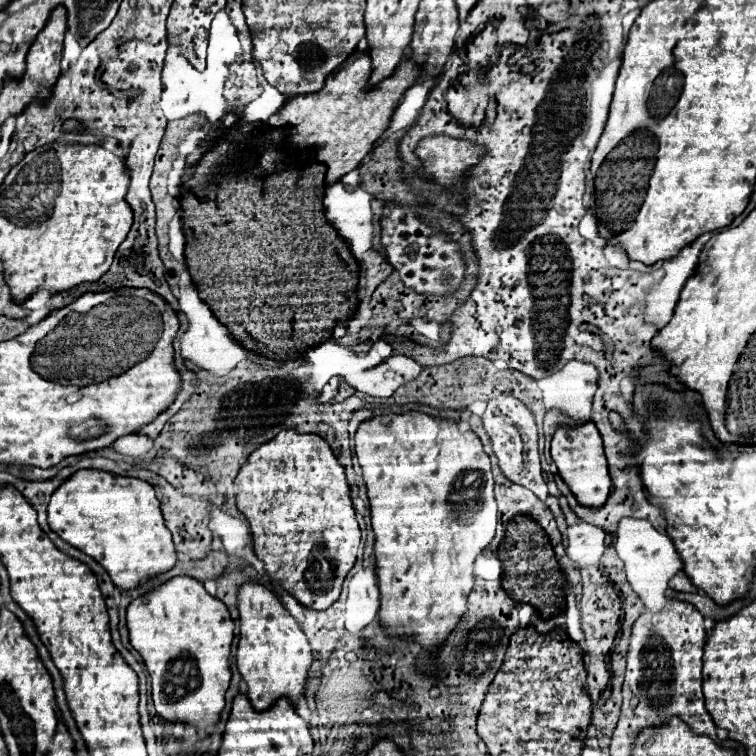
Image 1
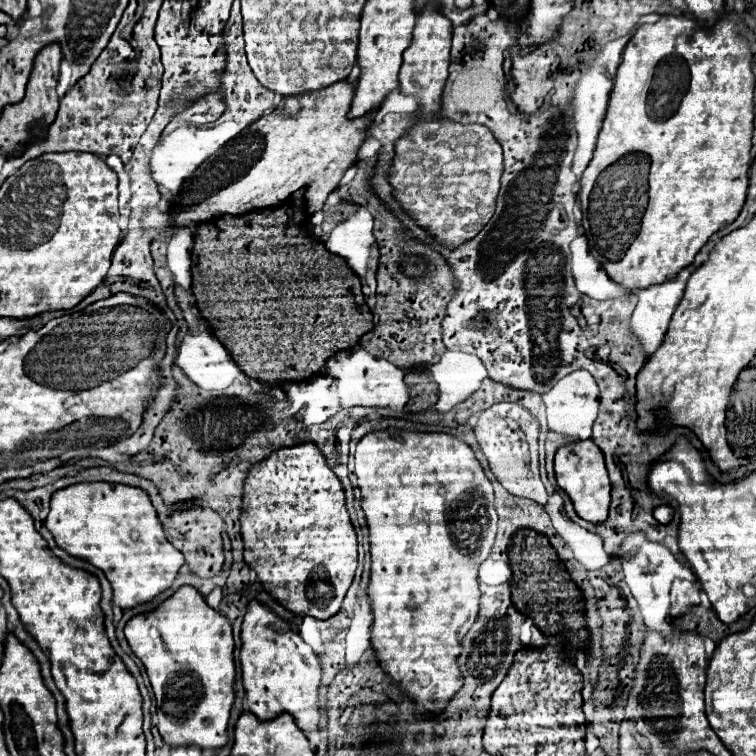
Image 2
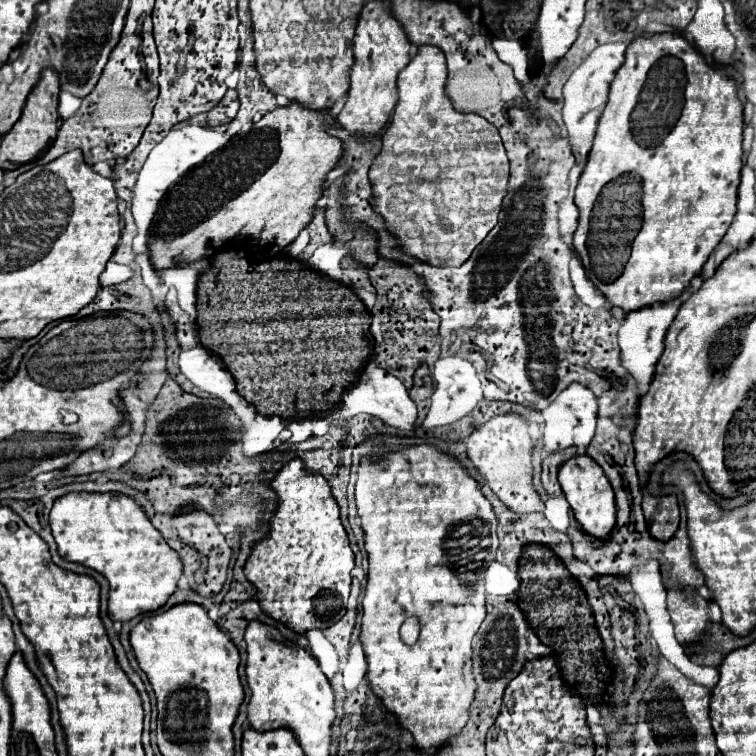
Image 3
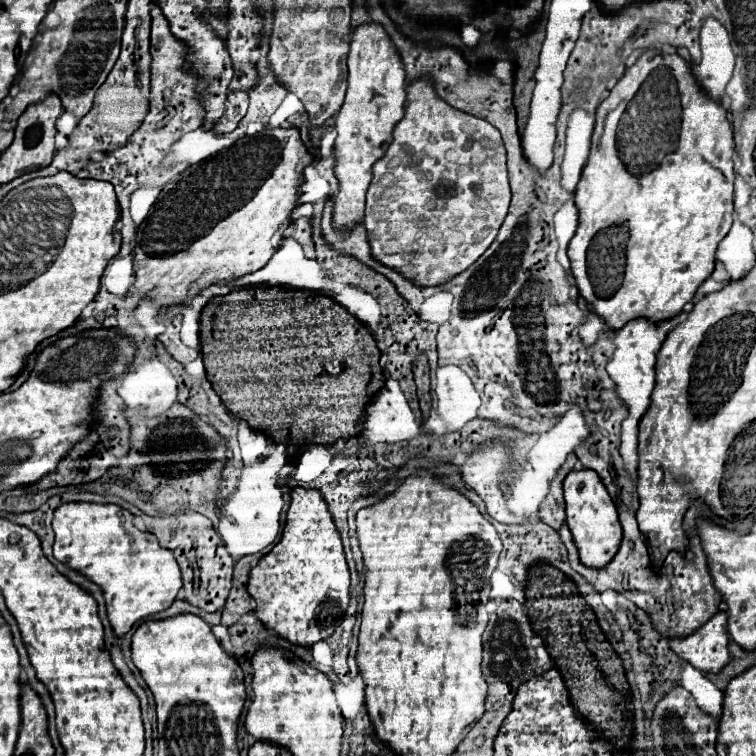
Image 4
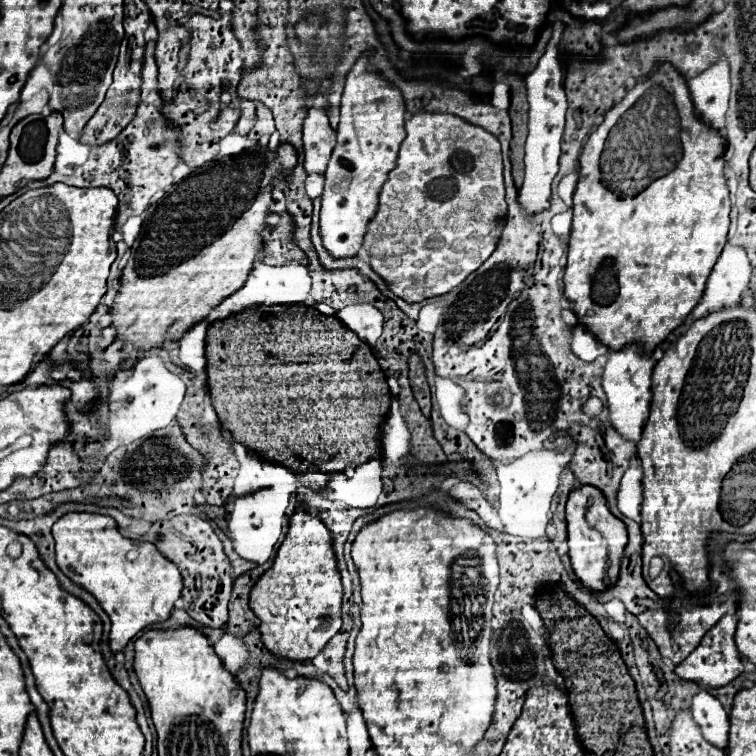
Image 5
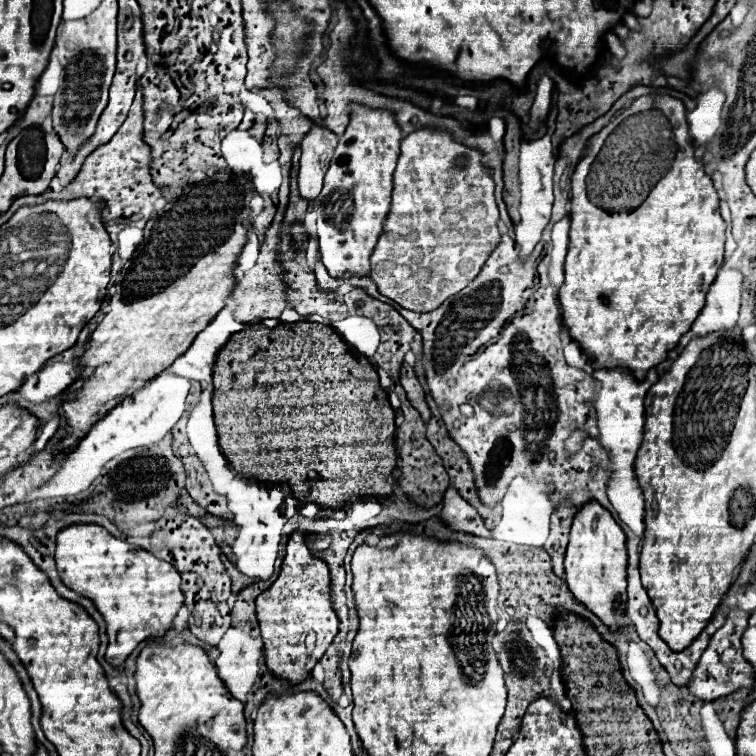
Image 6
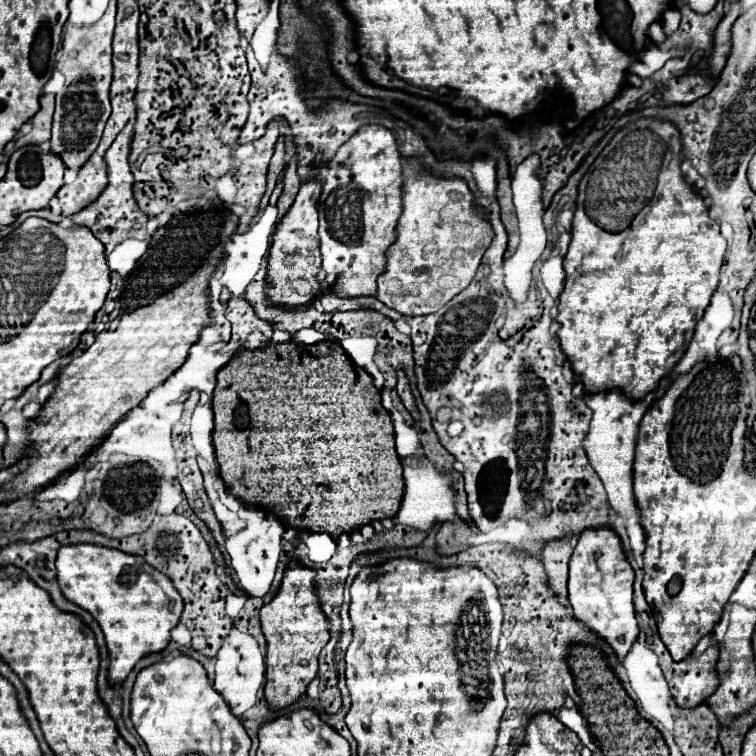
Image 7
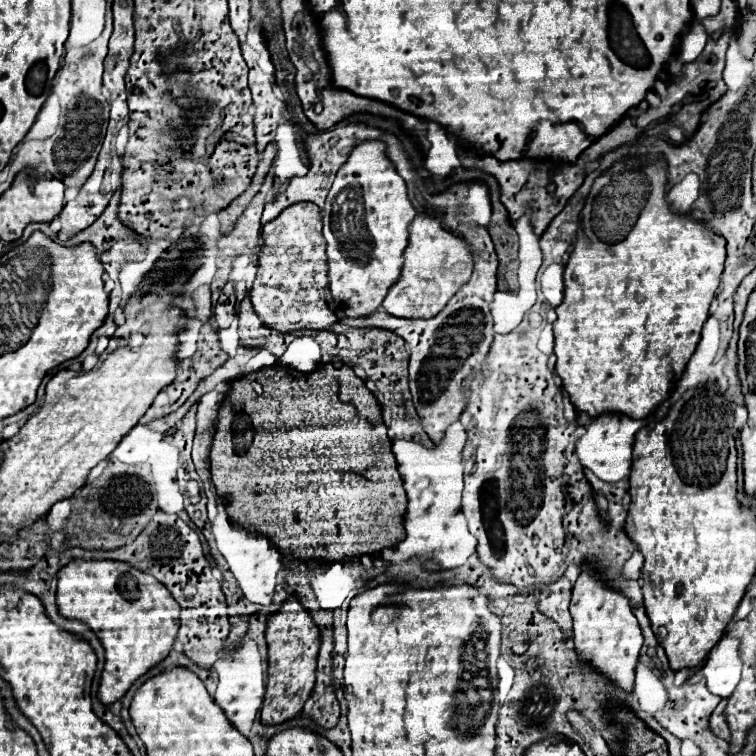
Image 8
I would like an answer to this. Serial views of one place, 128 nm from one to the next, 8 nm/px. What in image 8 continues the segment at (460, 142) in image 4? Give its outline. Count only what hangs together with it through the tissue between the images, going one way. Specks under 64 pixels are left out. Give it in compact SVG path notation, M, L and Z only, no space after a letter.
M418 214L412 222L410 242L404 252L404 268L398 284L394 284L384 300L384 310L398 318L418 320L434 318L448 300L468 282L472 274L472 254L466 242L440 226L440 220L434 216Z

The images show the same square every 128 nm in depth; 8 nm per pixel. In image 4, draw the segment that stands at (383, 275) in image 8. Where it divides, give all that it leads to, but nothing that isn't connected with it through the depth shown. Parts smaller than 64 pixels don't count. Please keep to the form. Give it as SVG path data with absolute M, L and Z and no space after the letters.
M364 24L358 26L352 34L350 54L348 54L348 90L346 100L336 116L336 142L334 142L334 176L338 178L338 192L334 194L334 210L332 210L332 226L340 232L352 230L356 224L364 220L364 202L366 192L372 182L372 166L380 160L386 148L392 142L392 130L404 116L404 102L406 102L406 74L404 66L400 64L400 56L396 56L394 44L388 40L388 34L378 24Z

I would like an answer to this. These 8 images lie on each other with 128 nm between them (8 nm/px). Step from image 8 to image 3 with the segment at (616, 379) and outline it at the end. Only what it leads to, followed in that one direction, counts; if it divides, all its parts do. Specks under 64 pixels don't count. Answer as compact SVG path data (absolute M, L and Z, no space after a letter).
M666 32L666 34L656 34L652 38L640 36L634 42L630 42L630 46L626 48L626 62L616 72L616 78L610 84L610 96L598 122L594 146L590 150L588 162L576 186L576 206L580 210L580 220L578 220L578 230L574 232L572 246L586 270L586 276L610 302L610 308L622 308L622 312L628 314L652 304L674 300L686 290L690 280L702 272L706 260L722 240L724 232L728 230L736 214L740 168L742 168L742 128L744 128L742 104L738 100L736 82L726 78L720 66L712 66L706 60L702 60L702 54L694 46L690 46L682 34Z

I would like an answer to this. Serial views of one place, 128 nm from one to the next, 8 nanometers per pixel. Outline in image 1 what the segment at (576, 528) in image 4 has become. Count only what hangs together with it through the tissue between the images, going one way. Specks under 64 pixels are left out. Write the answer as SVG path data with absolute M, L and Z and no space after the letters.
M588 422L578 428L558 428L558 432L552 438L552 460L558 468L558 474L568 484L570 492L576 496L580 506L602 508L606 504L610 494L610 476L602 448L602 438L594 422Z

